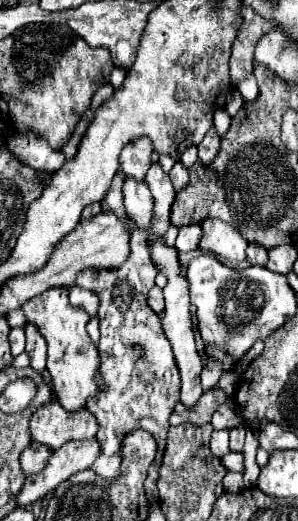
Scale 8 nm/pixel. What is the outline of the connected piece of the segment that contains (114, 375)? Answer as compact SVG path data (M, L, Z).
M154 163L146 175L146 183L154 195L154 217L150 229L140 229L136 223L128 217L124 211L124 195L122 195L122 185L124 185L124 171L118 171L110 191L102 199L102 211L112 211L116 213L118 219L122 219L128 225L130 233L130 257L120 269L112 271L90 271L86 273L86 281L76 281L78 287L94 291L100 299L100 341L98 341L98 351L100 351L100 371L102 379L106 383L106 391L100 393L100 397L92 397L88 401L88 411L94 413L98 419L98 443L100 443L100 455L92 463L92 471L100 475L102 479L116 479L120 475L120 443L122 439L136 431L144 429L158 441L158 461L154 461L154 467L150 469L150 474L144 482L144 490L149 501L158 499L158 467L162 463L166 439L168 439L168 417L172 409L178 403L180 395L180 375L176 369L174 353L168 343L168 337L162 331L160 317L148 307L148 291L154 287L154 279L158 275L156 267L152 265L148 246L150 241L162 237L169 227L170 209L176 199L176 191L170 183L168 173L160 167L160 163Z

